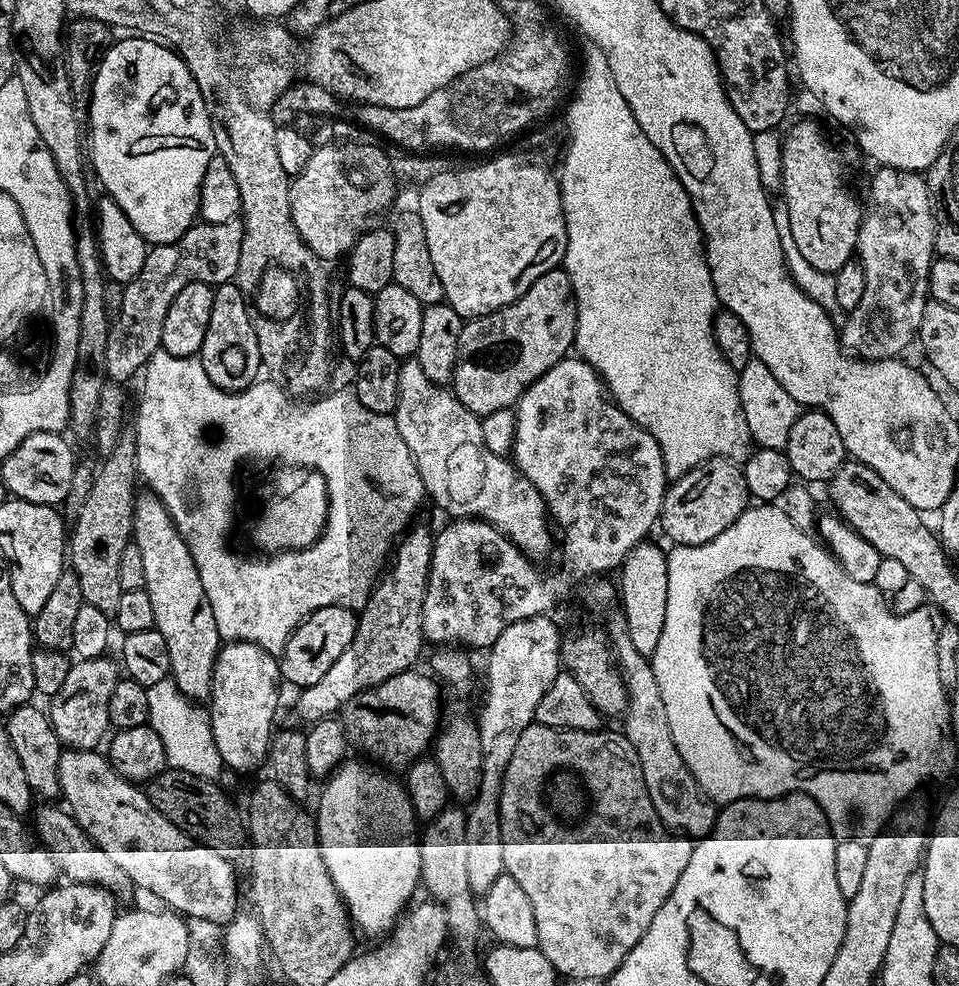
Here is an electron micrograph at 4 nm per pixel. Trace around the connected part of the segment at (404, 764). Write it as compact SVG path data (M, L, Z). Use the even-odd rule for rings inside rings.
M409 670L382 682L376 688L370 688L366 692L355 696L350 703L344 705L342 709L342 723L345 732L348 733L351 743L356 744L373 761L381 760L384 764L389 764L392 768L407 769L413 760L423 757L424 752L433 747L434 741L438 736L436 723L440 720L440 696L442 688L431 675L423 671Z

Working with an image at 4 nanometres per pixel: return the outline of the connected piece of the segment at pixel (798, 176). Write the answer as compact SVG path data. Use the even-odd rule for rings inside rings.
M800 120L788 136L783 137L783 148L781 150L781 182L782 202L788 208L790 218L790 234L794 234L794 243L798 251L806 257L806 262L814 266L814 270L822 270L835 274L846 266L848 260L853 259L856 252L856 243L860 237L860 226L862 223L862 204L852 197L848 184L844 181L844 160L840 152L824 137L824 132L812 120Z

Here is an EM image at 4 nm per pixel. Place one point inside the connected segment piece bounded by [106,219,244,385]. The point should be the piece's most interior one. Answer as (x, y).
(208, 253)

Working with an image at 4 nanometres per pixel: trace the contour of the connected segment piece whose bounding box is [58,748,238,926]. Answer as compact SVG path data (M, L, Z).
M81 748L61 751L58 778L60 796L72 817L80 823L84 833L95 844L102 846L102 850L110 854L110 859L117 866L122 866L122 870L126 870L126 874L139 891L141 888L144 892L153 892L164 903L161 905L167 906L173 912L179 912L185 918L206 918L207 921L224 926L237 916L236 872L232 869L231 862L224 857L227 855L219 848L199 844L197 840L178 830L178 826L174 826L170 818L163 816L152 805L152 800L143 787L133 784L130 780L123 780L112 769L107 755L96 750L87 752Z

